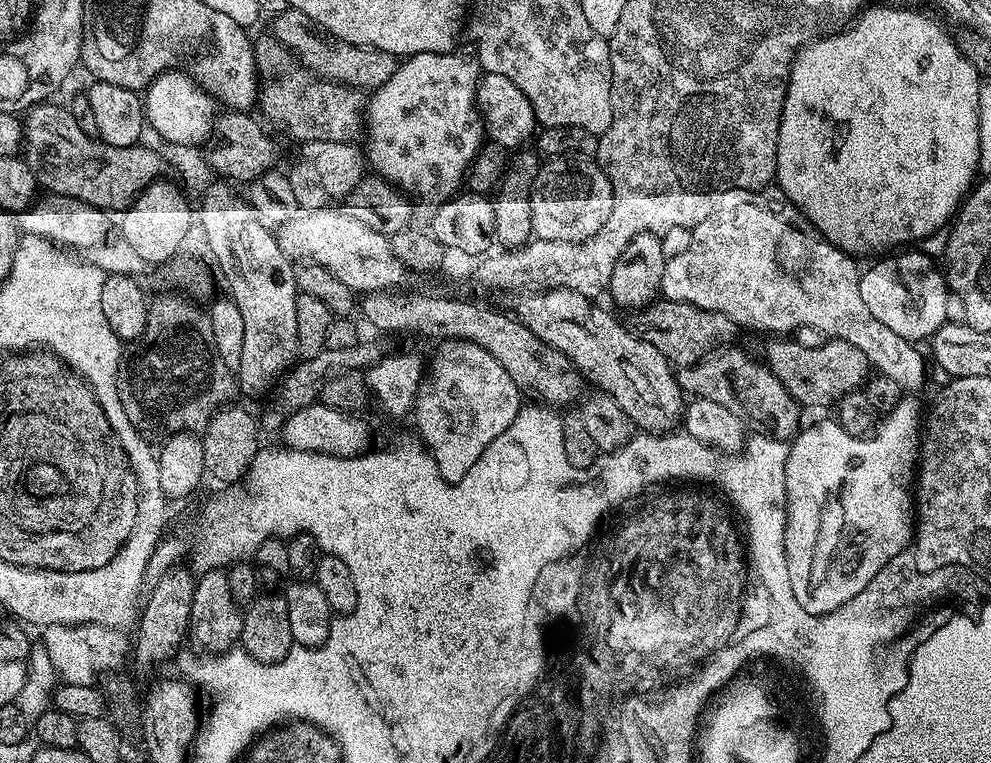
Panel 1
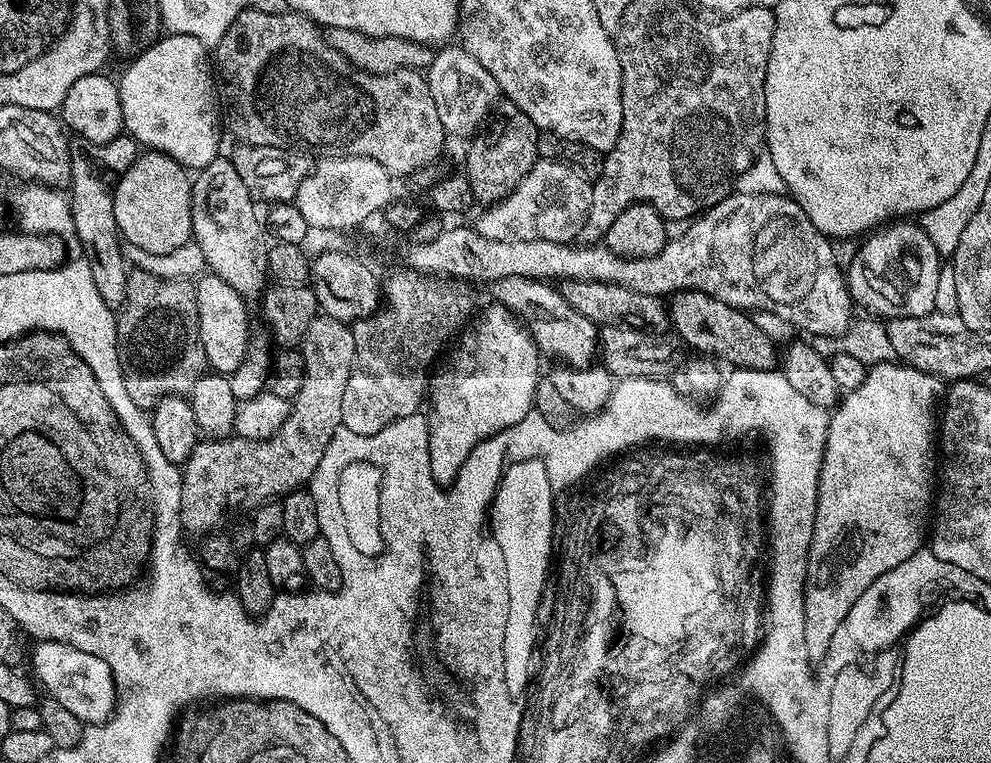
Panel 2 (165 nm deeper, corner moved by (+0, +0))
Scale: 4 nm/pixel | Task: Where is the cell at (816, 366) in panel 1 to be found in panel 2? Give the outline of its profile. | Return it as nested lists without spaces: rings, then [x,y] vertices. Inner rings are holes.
[[[678,292],[671,297],[667,305],[671,331],[676,331],[686,343],[697,348],[697,353],[708,358],[715,358],[733,369],[773,371],[778,364],[778,346],[758,326],[754,326],[747,311],[718,302],[710,294],[701,292]]]

